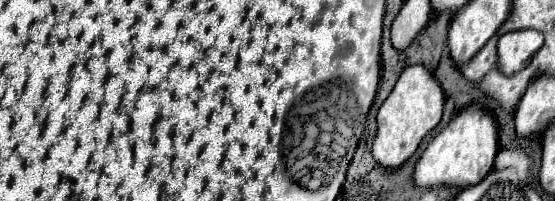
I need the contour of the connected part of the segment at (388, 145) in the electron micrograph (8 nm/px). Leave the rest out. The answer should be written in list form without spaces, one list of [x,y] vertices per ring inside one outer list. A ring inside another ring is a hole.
[[[421,64],[405,68],[399,84],[395,84],[391,96],[383,102],[377,114],[377,136],[373,142],[373,158],[383,168],[399,168],[407,162],[423,142],[423,138],[441,122],[445,94],[433,74]]]

